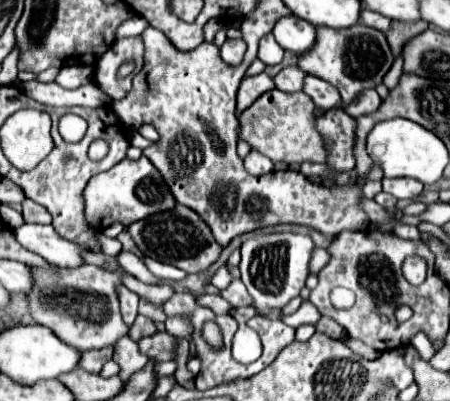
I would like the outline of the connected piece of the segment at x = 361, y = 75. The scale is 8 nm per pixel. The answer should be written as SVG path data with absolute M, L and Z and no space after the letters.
M356 23L346 29L316 27L316 41L310 51L298 57L298 67L302 67L306 75L314 75L332 83L338 89L342 103L348 105L358 97L362 89L374 89L378 83L382 83L382 77L392 67L392 61L394 55L388 47L384 33L366 27L364 23Z

